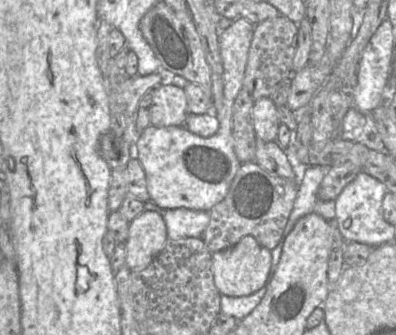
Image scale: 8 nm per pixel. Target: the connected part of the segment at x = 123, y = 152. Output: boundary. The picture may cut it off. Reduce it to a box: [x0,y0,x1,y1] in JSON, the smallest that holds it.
[100,72,162,170]

